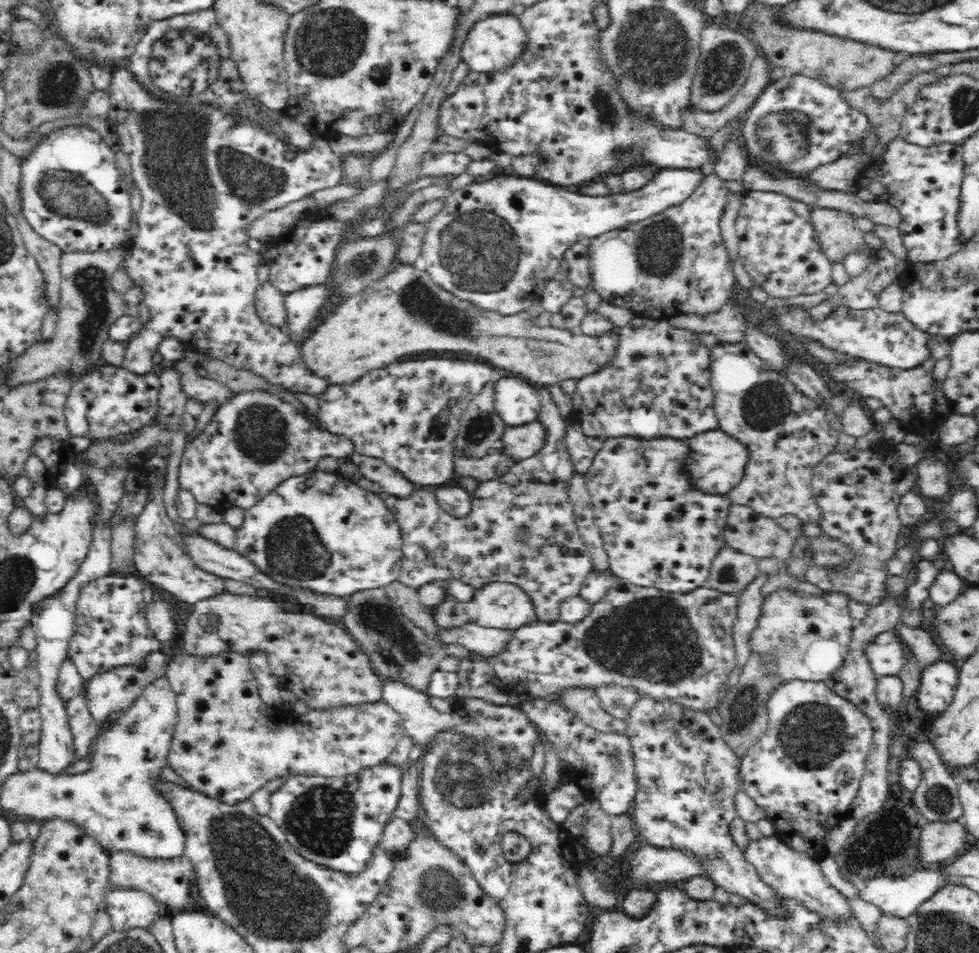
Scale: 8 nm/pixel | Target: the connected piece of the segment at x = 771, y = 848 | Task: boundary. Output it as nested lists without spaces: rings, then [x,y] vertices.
[[[778,836],[763,837],[751,841],[744,850],[746,860],[756,867],[760,878],[770,885],[779,896],[800,899],[808,909],[818,911],[822,917],[849,917],[854,915],[848,899],[833,887],[822,874],[821,868],[806,851],[794,849],[787,842],[779,840]]]

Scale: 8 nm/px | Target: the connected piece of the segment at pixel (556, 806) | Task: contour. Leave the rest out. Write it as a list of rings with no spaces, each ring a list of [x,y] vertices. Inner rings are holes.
[[[563,781],[562,784],[548,793],[544,805],[548,809],[548,815],[556,823],[564,824],[571,810],[580,804],[584,804],[586,800],[582,787],[572,781]]]

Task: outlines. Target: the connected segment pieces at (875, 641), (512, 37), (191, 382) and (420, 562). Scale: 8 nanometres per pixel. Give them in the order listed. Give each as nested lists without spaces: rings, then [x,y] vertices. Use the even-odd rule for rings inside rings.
[[[892,631],[882,632],[863,644],[865,660],[869,668],[879,676],[896,675],[903,663],[903,644]]]
[[[507,14],[489,15],[486,19],[478,20],[465,36],[461,47],[461,61],[469,67],[469,70],[496,72],[514,62],[515,56],[524,48],[524,42],[526,34],[518,19]]]
[[[180,360],[176,363],[176,367],[180,369],[180,377],[182,377],[182,387],[186,391],[186,396],[199,400],[203,404],[226,404],[230,398],[234,398],[236,391],[227,388],[226,384],[211,380],[204,376],[198,375],[196,366],[186,360]]]
[[[539,390],[541,409],[537,421],[545,430],[545,441],[533,455],[514,461],[498,478],[478,481],[478,488],[471,494],[472,509],[465,518],[455,518],[436,505],[433,491],[414,490],[410,496],[393,496],[380,492],[387,508],[393,512],[402,533],[401,571],[398,581],[406,586],[419,589],[424,584],[439,582],[443,590],[448,590],[448,582],[460,580],[475,589],[484,588],[491,582],[516,583],[522,587],[536,607],[538,620],[542,622],[560,621],[560,603],[568,597],[576,597],[580,587],[594,570],[593,559],[587,550],[585,540],[574,522],[574,510],[569,499],[569,487],[575,470],[563,445],[565,418],[557,404],[551,400],[549,391]]]

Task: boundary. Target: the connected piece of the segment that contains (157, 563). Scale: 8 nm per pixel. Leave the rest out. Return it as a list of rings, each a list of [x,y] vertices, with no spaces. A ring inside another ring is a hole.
[[[159,454],[144,458],[143,467],[139,469],[141,477],[147,481],[151,491],[156,495],[151,497],[143,514],[134,528],[134,572],[139,578],[150,582],[154,588],[160,588],[168,594],[172,594],[180,602],[196,604],[200,599],[210,598],[225,591],[225,579],[214,575],[200,567],[187,552],[187,544],[184,541],[184,534],[168,518],[165,504],[163,502],[163,489],[167,474],[167,460]]]

